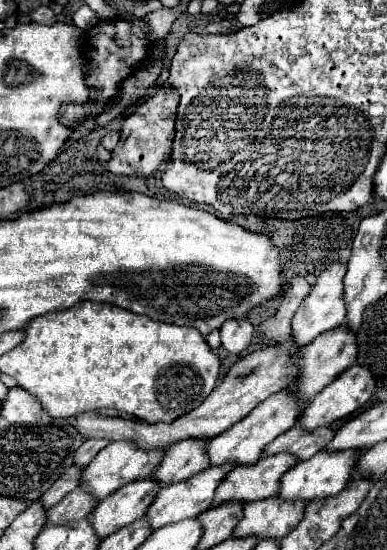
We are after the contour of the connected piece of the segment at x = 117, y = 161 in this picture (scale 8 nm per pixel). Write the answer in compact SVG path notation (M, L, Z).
M156 88L152 96L146 96L142 102L134 106L134 112L122 120L120 126L120 142L110 158L110 172L124 176L150 176L166 158L170 158L174 144L174 120L178 106L178 90L176 88Z

